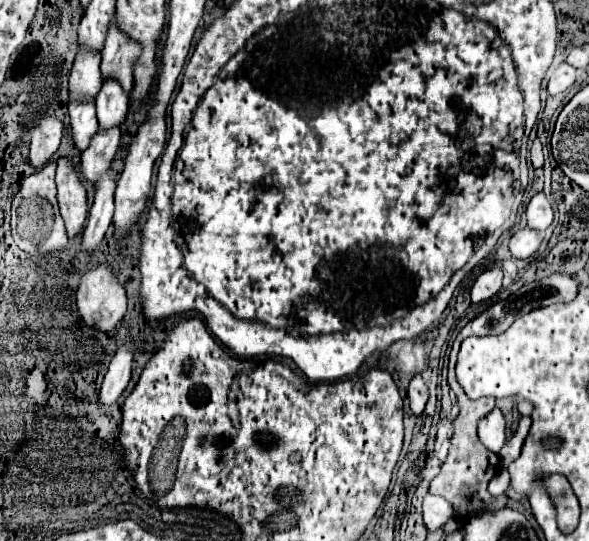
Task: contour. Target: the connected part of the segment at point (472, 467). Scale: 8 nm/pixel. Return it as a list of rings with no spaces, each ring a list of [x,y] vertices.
[[[450,379],[450,389],[456,393],[456,399],[458,399],[458,405],[460,405],[460,413],[458,417],[454,419],[454,435],[450,439],[450,449],[448,449],[448,457],[446,461],[442,463],[442,469],[440,469],[440,475],[432,479],[430,483],[430,493],[432,495],[440,495],[444,497],[458,519],[470,519],[478,513],[484,513],[484,511],[498,511],[498,509],[504,509],[506,503],[508,503],[508,497],[506,495],[500,495],[500,497],[492,497],[488,493],[488,483],[490,479],[498,473],[498,455],[494,455],[492,451],[488,451],[480,439],[478,439],[478,433],[476,433],[476,425],[478,425],[478,419],[482,419],[484,415],[488,415],[492,409],[494,409],[494,399],[492,397],[486,397],[486,399],[468,399],[466,393],[462,393],[462,387],[458,383],[452,383]]]

